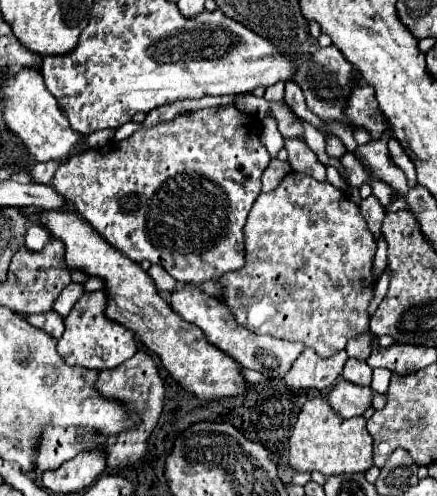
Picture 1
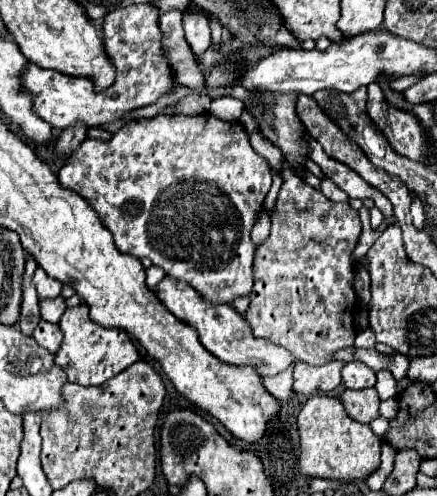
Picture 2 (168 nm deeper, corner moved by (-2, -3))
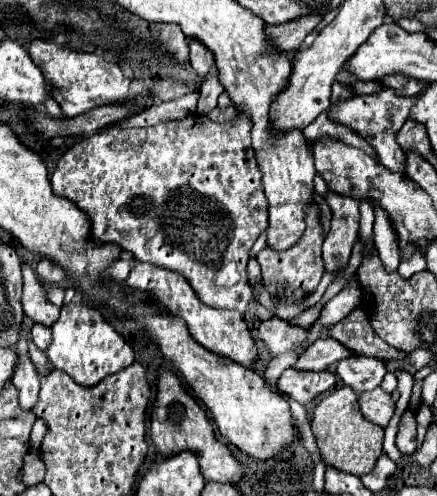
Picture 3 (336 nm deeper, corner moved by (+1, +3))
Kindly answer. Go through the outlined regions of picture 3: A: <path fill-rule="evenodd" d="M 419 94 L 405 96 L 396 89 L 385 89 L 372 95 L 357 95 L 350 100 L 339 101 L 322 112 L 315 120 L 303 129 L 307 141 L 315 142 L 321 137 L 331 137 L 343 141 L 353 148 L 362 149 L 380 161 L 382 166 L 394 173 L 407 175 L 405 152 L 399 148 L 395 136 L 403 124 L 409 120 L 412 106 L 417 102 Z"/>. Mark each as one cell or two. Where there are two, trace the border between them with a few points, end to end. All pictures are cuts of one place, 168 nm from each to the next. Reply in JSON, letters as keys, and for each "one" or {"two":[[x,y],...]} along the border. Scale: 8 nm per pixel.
{"A":{"two":[[329,110],[332,119],[361,135],[373,148],[377,158]]}}

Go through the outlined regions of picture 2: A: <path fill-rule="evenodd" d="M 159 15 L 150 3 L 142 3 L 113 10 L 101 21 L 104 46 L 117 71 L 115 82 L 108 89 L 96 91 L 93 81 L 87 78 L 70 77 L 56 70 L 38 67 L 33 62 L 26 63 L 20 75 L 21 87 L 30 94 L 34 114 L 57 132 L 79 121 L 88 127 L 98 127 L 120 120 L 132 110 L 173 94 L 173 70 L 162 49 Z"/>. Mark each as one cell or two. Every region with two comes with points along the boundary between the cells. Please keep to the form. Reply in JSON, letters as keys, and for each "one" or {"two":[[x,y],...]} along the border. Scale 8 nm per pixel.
{"A":"one"}

